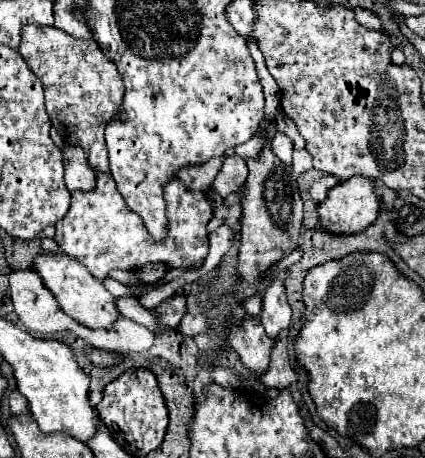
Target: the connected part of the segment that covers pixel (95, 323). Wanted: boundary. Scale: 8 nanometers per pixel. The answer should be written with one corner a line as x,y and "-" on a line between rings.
43,253
35,261
35,271
43,279
45,287
57,297
61,309
77,323
81,323
89,329
107,329
109,331
115,325
115,321
121,317
117,311
115,297
111,293
107,293
103,283
99,279
95,279
89,271
85,271
83,265
79,261
75,261
73,257
69,257
65,253
57,253
57,255

